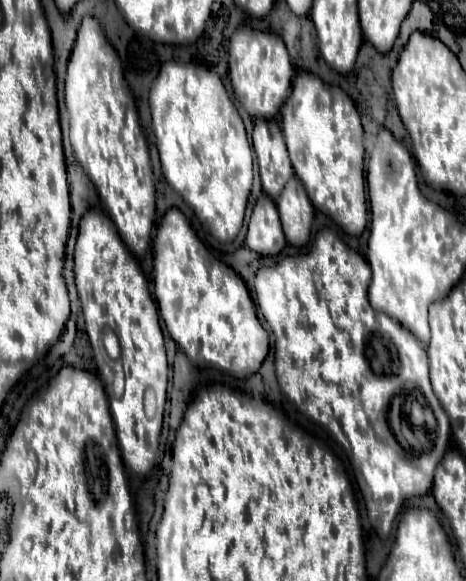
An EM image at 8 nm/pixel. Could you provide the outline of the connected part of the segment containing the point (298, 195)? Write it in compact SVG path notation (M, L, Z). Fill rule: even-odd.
M294 175L288 183L282 195L276 201L284 235L288 243L302 247L310 237L310 225L314 217L314 207L310 205L310 199L306 197L306 189L302 189L302 183Z

